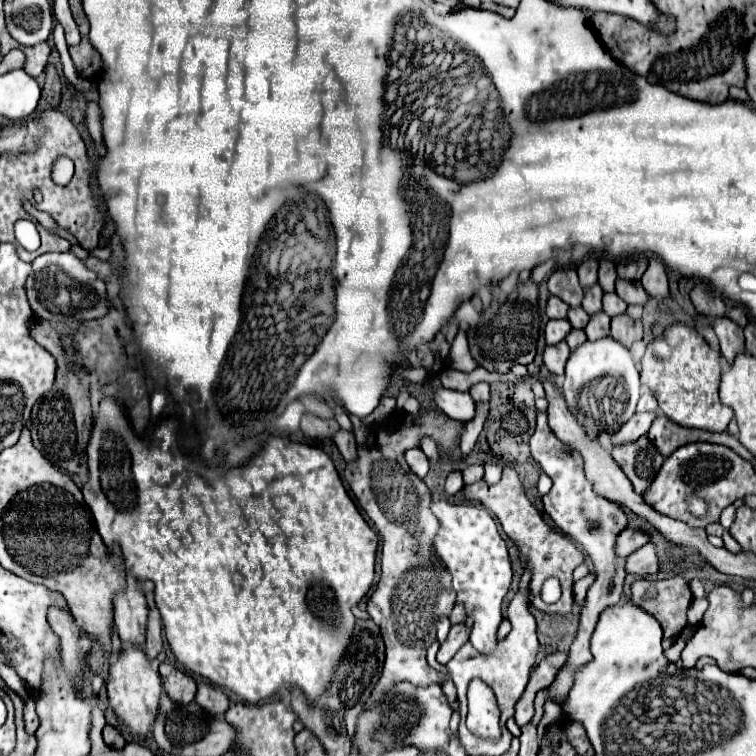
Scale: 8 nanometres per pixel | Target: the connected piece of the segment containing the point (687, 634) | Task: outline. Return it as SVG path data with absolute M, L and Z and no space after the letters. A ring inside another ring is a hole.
M689 626L687 627L672 646L666 650L666 654L668 654L668 660L672 662L672 664L676 664L678 660L680 660L680 652L682 652L683 648L685 647L685 643L693 636L694 632L696 631L696 627Z

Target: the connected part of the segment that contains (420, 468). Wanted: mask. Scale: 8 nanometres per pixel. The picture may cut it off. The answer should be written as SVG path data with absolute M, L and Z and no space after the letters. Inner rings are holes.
M420 448L408 450L408 452L406 452L406 460L408 460L410 470L412 470L418 478L426 478L426 474L428 474L428 458L424 456L424 452L422 452Z

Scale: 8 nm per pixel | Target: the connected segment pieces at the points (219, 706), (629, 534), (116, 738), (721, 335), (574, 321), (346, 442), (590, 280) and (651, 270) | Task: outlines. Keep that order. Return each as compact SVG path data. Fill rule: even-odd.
M198 682L198 692L196 692L196 702L208 710L210 714L224 714L228 710L228 696L222 688L210 684L210 682Z
M626 528L620 532L618 536L618 542L616 542L616 554L626 558L630 556L632 552L636 552L640 546L644 546L646 542L650 542L650 536L642 530L636 530L636 528Z
M106 724L106 726L104 726L104 730L102 730L102 734L104 734L104 742L106 742L110 748L124 748L124 746L126 746L124 736L122 736L122 734L120 734L120 730L118 730L118 728L114 728L114 726Z
M718 318L714 320L712 324L718 340L720 340L720 354L732 362L734 356L738 352L744 352L744 334L742 334L742 328L732 320L732 318Z
M578 306L578 308L570 308L570 312L568 312L568 320L570 320L572 328L584 328L584 326L588 324L590 316L584 312L582 306Z
M338 430L334 434L334 442L336 442L340 454L344 456L344 460L356 460L356 440L354 440L352 432Z
M594 256L586 258L586 260L578 266L578 276L580 276L582 288L590 288L590 286L598 280L598 260L596 260Z
M656 256L650 258L650 264L642 276L642 286L644 290L654 296L654 298L664 298L668 296L668 278L666 278L666 270L662 260L658 260Z

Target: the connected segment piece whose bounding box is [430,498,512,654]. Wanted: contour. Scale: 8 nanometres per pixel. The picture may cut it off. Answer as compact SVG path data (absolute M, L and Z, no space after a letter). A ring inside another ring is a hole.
M444 498L434 500L430 510L440 522L434 538L434 552L444 562L446 570L452 574L452 586L456 590L456 602L464 604L468 616L472 616L474 626L470 632L472 646L486 654L496 646L496 630L502 622L502 600L510 588L512 568L506 550L506 542L498 534L498 528L484 508L450 504Z

